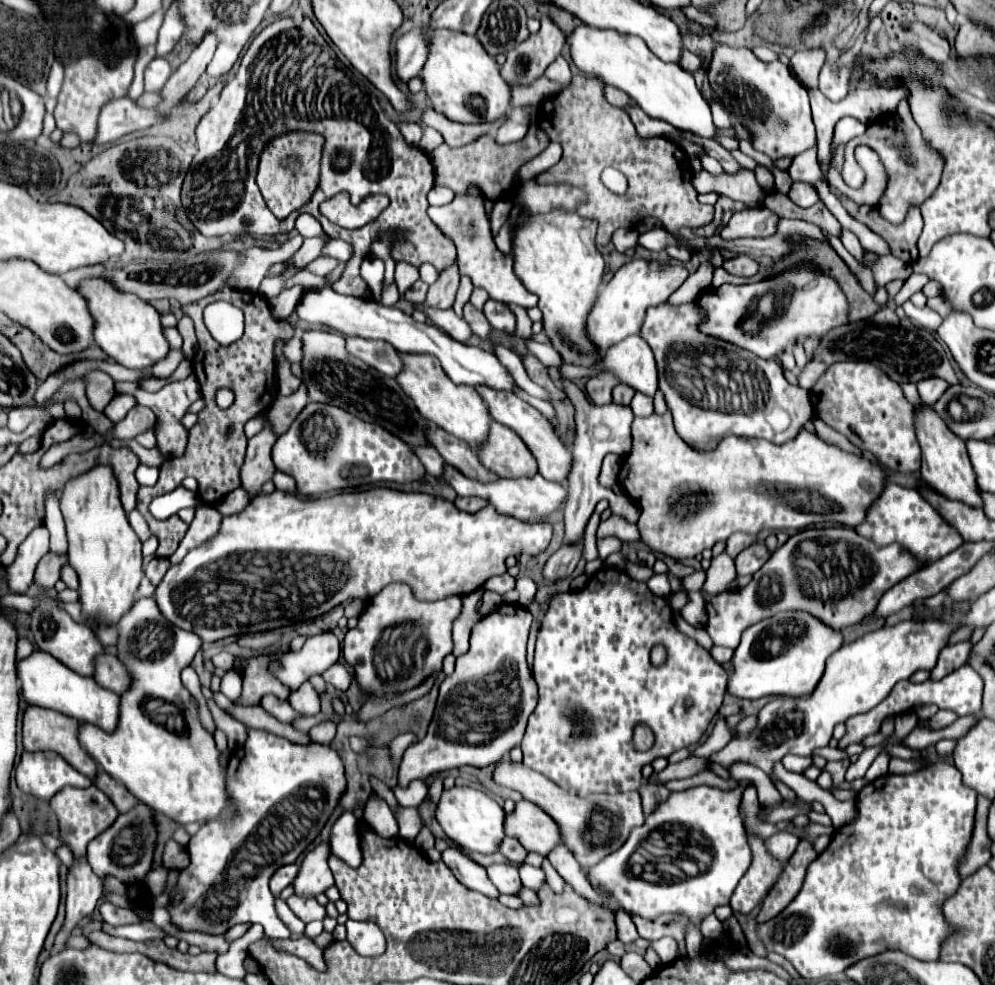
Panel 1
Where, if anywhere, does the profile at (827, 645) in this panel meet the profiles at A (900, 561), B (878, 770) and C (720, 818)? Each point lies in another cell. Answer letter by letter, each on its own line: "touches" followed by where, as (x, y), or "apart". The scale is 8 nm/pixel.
A: touches (789, 610)
B: apart
C: apart

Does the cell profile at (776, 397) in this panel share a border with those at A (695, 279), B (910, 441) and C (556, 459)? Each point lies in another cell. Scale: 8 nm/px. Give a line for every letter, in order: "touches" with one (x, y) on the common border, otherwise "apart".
A: touches (678, 305)
B: touches (810, 403)
C: apart

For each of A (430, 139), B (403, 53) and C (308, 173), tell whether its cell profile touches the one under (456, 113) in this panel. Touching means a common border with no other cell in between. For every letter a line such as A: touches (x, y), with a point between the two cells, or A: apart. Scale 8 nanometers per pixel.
A: apart
B: touches (426, 56)
C: apart

